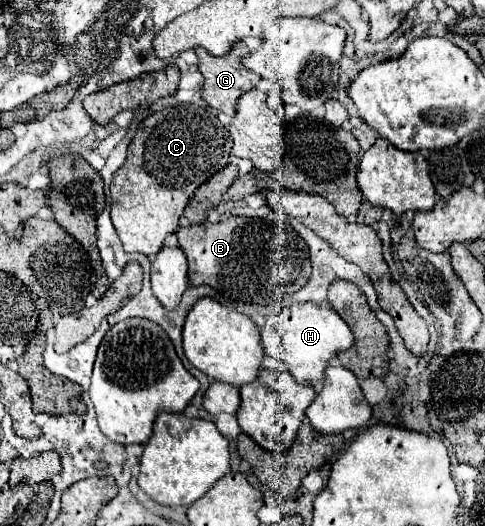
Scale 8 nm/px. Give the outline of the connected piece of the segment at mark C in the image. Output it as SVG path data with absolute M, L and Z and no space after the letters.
M177 105L169 107L159 113L151 113L137 129L125 163L121 169L113 175L111 183L111 221L115 225L115 231L119 239L125 245L125 251L129 253L143 253L143 255L157 255L163 247L163 239L169 233L175 233L179 229L179 217L185 211L185 205L193 199L193 193L201 183L209 181L213 173L219 173L229 163L231 155L231 135L223 127L219 113L215 109L209 109L207 105Z

